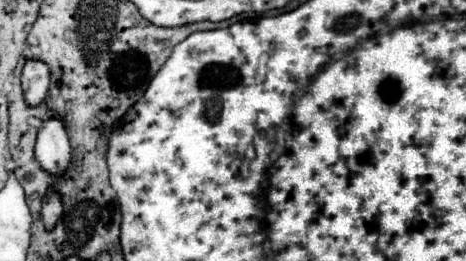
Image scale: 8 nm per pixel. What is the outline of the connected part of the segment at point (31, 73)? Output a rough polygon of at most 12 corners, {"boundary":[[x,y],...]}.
{"boundary":[[39,60],[23,68],[27,106],[39,106],[47,96],[49,70]]}

